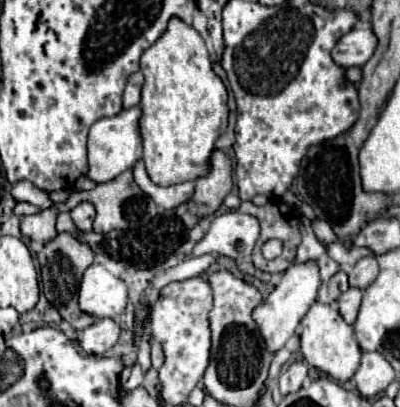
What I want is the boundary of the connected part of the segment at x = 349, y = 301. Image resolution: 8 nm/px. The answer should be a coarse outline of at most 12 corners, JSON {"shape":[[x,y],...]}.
{"shape":[[349,288],[337,298],[347,324],[357,320],[361,300],[359,288]]}

